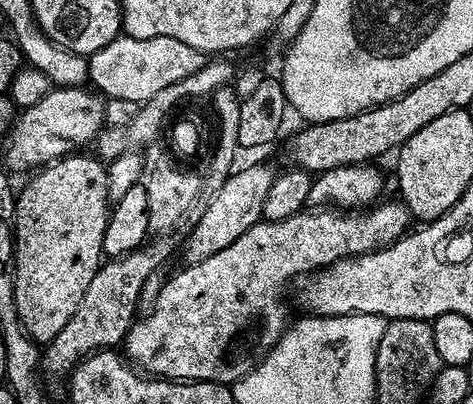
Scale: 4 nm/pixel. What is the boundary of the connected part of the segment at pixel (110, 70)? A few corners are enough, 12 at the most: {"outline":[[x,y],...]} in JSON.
{"outline":[[119,36],[88,55],[105,98],[140,104],[205,66],[171,36]]}

